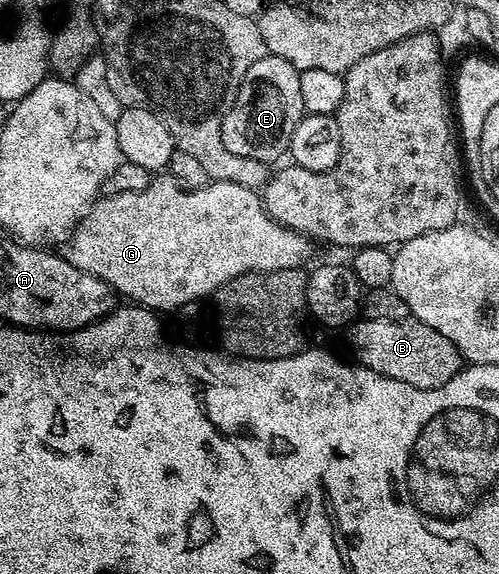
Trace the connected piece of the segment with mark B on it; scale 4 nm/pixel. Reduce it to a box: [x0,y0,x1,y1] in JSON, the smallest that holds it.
[348,318,463,388]

